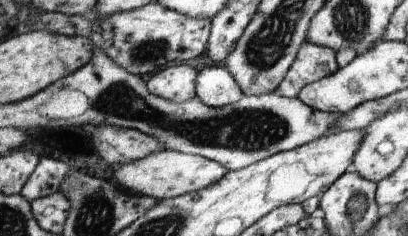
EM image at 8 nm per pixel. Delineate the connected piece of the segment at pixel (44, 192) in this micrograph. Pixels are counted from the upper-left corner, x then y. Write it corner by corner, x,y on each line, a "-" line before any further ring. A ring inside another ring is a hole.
47,157
40,158
37,170
25,184
21,196
24,196
25,200
33,202
39,198
55,194
61,190
63,178
67,178
69,170
67,162

